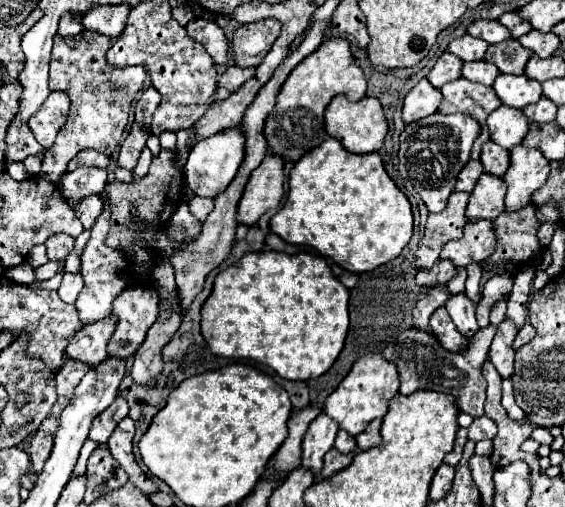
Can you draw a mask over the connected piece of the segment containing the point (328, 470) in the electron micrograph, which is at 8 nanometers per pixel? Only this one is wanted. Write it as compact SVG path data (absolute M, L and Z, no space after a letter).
M331 448L331 452L325 454L325 458L323 458L321 476L323 476L323 478L329 478L329 476L333 476L335 472L347 468L347 466L351 464L353 456L355 456L355 454L339 454L335 448Z

